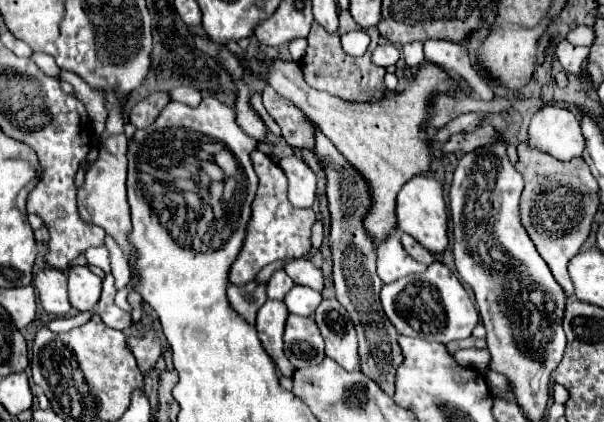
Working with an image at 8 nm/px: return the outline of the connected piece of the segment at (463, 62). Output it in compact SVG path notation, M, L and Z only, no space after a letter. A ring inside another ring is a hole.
M447 40L425 42L425 58L429 62L439 62L439 66L443 66L445 70L451 70L451 74L463 76L469 82L469 86L473 88L475 96L479 96L481 100L489 101L493 98L491 88L473 70L469 52L463 50L459 44L447 42Z

